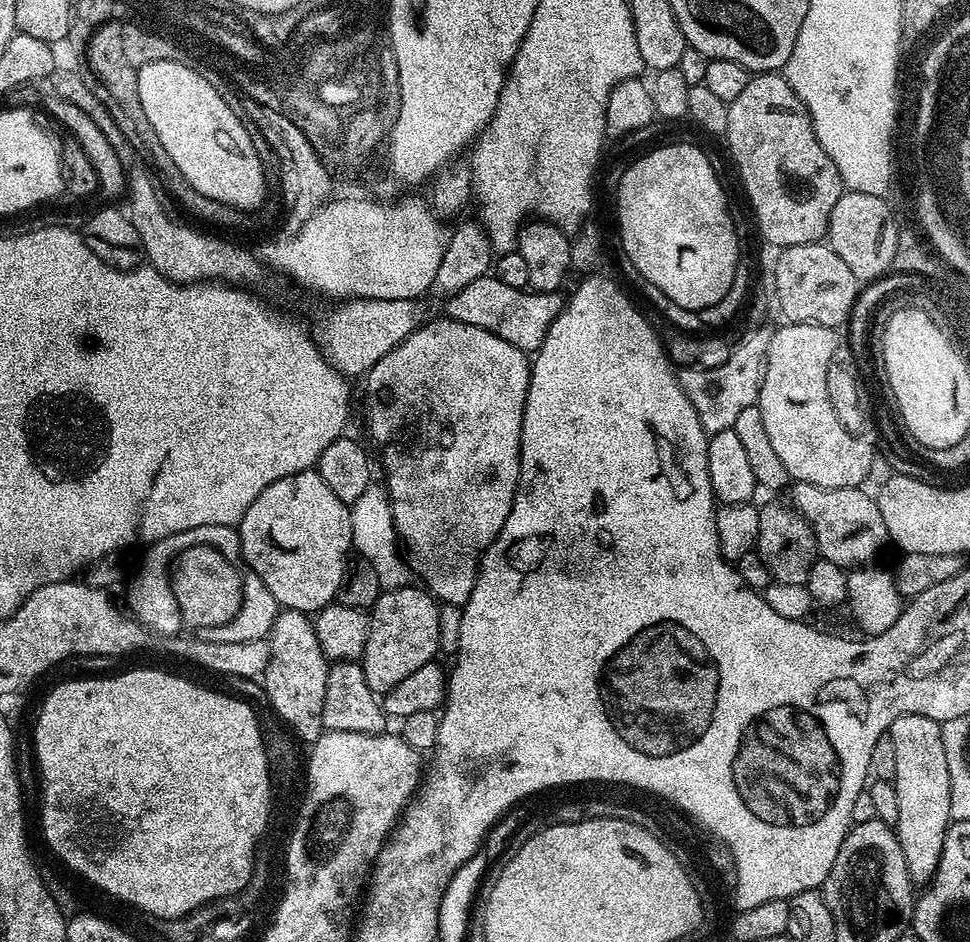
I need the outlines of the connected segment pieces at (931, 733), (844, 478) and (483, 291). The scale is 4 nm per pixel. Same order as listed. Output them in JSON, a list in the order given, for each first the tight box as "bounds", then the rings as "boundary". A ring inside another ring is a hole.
[{"bounds":[886,711,953,886],"boundary":[[[912,711],[899,716],[886,733],[894,742],[894,754],[898,754],[894,781],[898,794],[898,818],[894,831],[906,858],[906,870],[916,886],[927,886],[936,877],[948,825],[953,823],[950,770],[946,770],[946,750],[942,746],[940,725],[941,721]]]},{"bounds":[758,324,873,488],"boundary":[[[793,324],[776,328],[770,338],[768,361],[764,367],[764,381],[760,387],[758,401],[762,410],[762,422],[766,426],[766,434],[774,446],[774,451],[782,457],[789,477],[801,484],[813,484],[823,488],[859,488],[865,482],[868,471],[872,468],[873,445],[867,439],[850,434],[846,426],[834,414],[834,406],[830,406],[830,394],[826,394],[826,370],[837,355],[836,335],[833,329],[821,324]]]},{"bounds":[442,274,565,346],"boundary":[[[489,274],[482,278],[474,278],[470,286],[462,286],[458,294],[447,297],[442,305],[444,305],[443,315],[447,319],[466,322],[482,330],[490,330],[490,334],[498,334],[498,338],[510,342],[510,346],[516,346],[516,320],[549,320],[553,324],[557,312],[565,304],[563,295],[522,294],[521,289],[506,286],[506,282],[501,280],[499,275]]]}]

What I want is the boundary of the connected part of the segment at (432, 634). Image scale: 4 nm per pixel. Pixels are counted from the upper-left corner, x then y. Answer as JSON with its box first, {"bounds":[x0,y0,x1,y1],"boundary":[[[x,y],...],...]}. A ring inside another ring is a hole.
{"bounds":[362,586,441,694],"boundary":[[[405,586],[381,591],[370,609],[368,637],[362,665],[366,685],[375,694],[383,694],[398,686],[402,678],[414,674],[418,666],[426,666],[437,659],[441,605],[423,587]]]}

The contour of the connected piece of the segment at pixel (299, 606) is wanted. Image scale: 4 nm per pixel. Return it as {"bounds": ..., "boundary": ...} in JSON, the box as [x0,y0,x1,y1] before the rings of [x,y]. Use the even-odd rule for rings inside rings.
{"bounds":[238,470,353,614],"boundary":[[[316,470],[278,478],[278,482],[266,486],[266,490],[254,498],[238,525],[240,555],[243,563],[248,564],[258,578],[262,578],[266,590],[274,594],[281,609],[315,614],[336,600],[336,592],[346,575],[348,552],[353,551],[351,512],[351,507],[344,504],[342,498],[326,486],[326,482],[322,482]]]}

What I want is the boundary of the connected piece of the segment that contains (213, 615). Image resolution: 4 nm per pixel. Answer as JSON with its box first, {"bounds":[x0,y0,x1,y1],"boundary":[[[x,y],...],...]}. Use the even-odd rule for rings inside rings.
{"bounds":[171,547,242,630],"boundary":[[[188,547],[175,559],[171,584],[181,619],[201,630],[232,621],[241,608],[242,586],[239,567],[214,547]]]}

